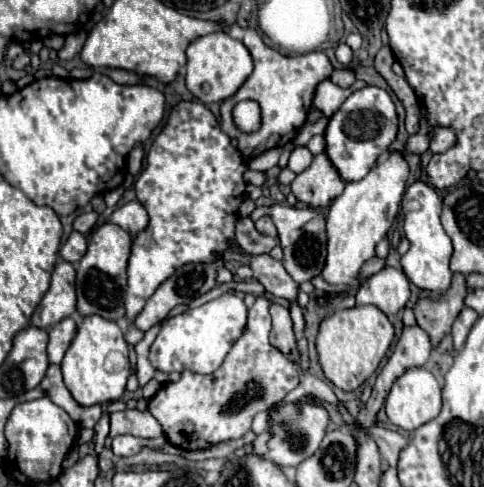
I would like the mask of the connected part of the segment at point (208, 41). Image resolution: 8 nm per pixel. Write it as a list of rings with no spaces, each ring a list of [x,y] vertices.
[[[212,32],[194,40],[188,46],[186,56],[186,86],[204,104],[224,102],[226,98],[234,96],[244,80],[252,74],[252,56],[248,48],[240,40],[230,38],[226,32]]]

